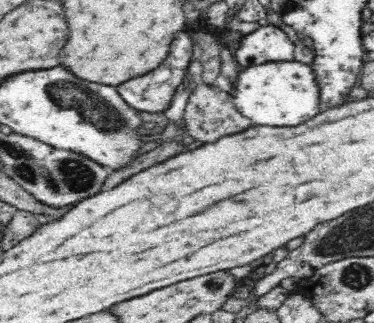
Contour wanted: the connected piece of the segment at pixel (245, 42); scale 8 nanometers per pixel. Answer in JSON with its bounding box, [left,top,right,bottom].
[233,24,294,69]

